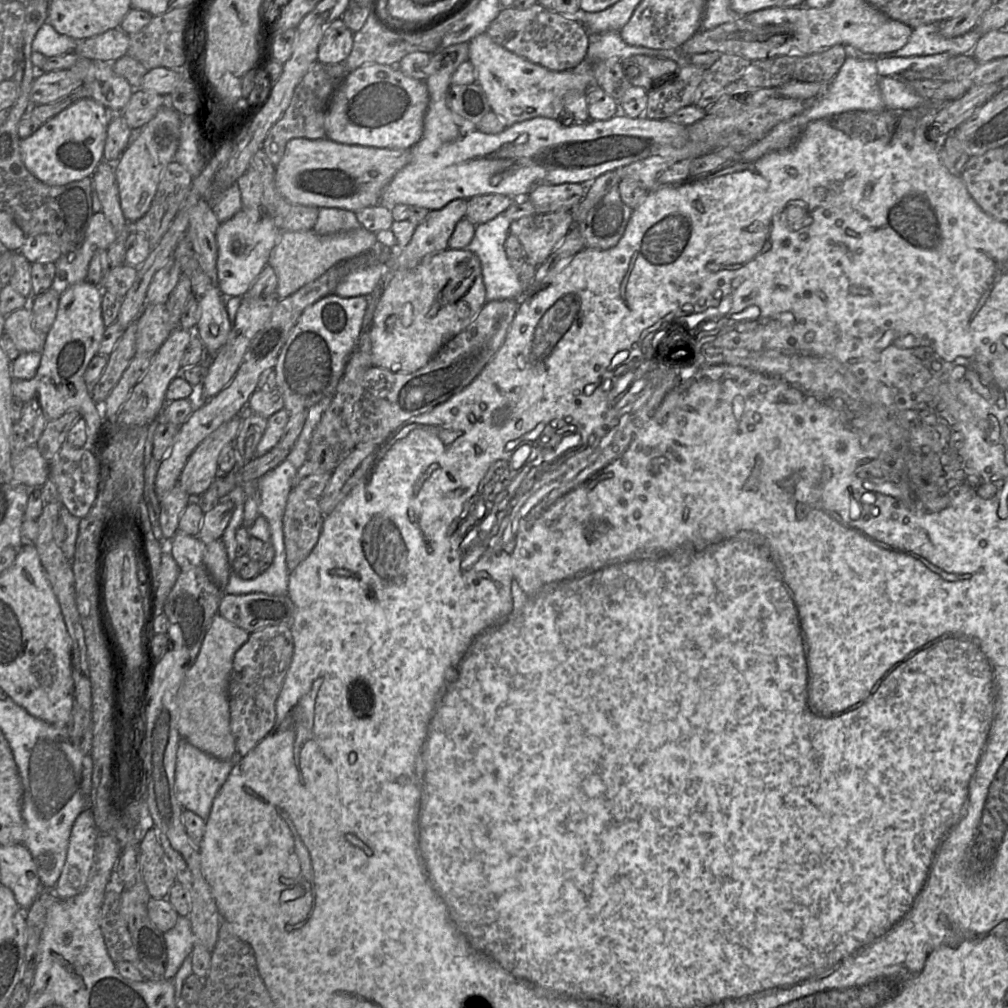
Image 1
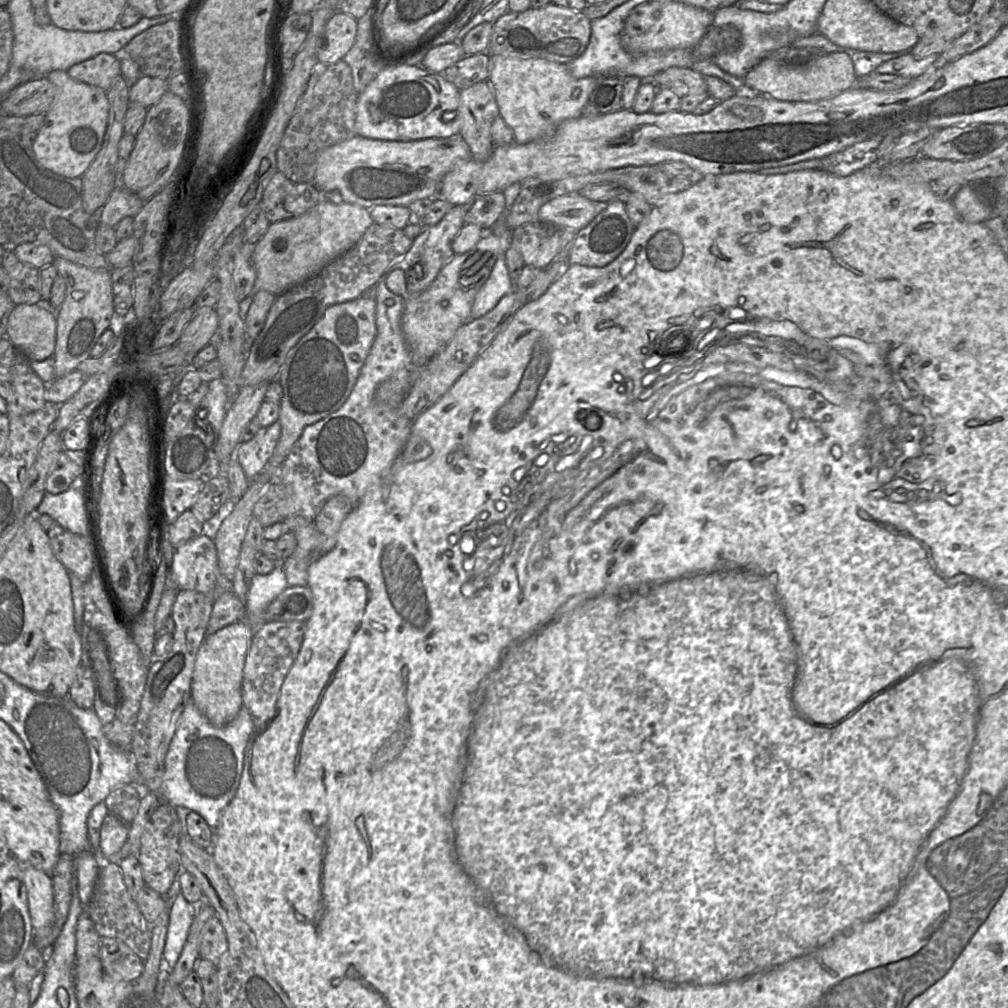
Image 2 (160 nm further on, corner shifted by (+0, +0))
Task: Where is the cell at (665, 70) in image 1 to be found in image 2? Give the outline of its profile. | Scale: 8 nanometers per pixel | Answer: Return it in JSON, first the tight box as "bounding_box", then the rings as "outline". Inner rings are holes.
{"bounding_box":[644,67,708,98],"outline":[[[670,67],[644,81],[651,81],[656,89],[671,90],[680,98],[708,92],[703,75],[690,68]]]}

